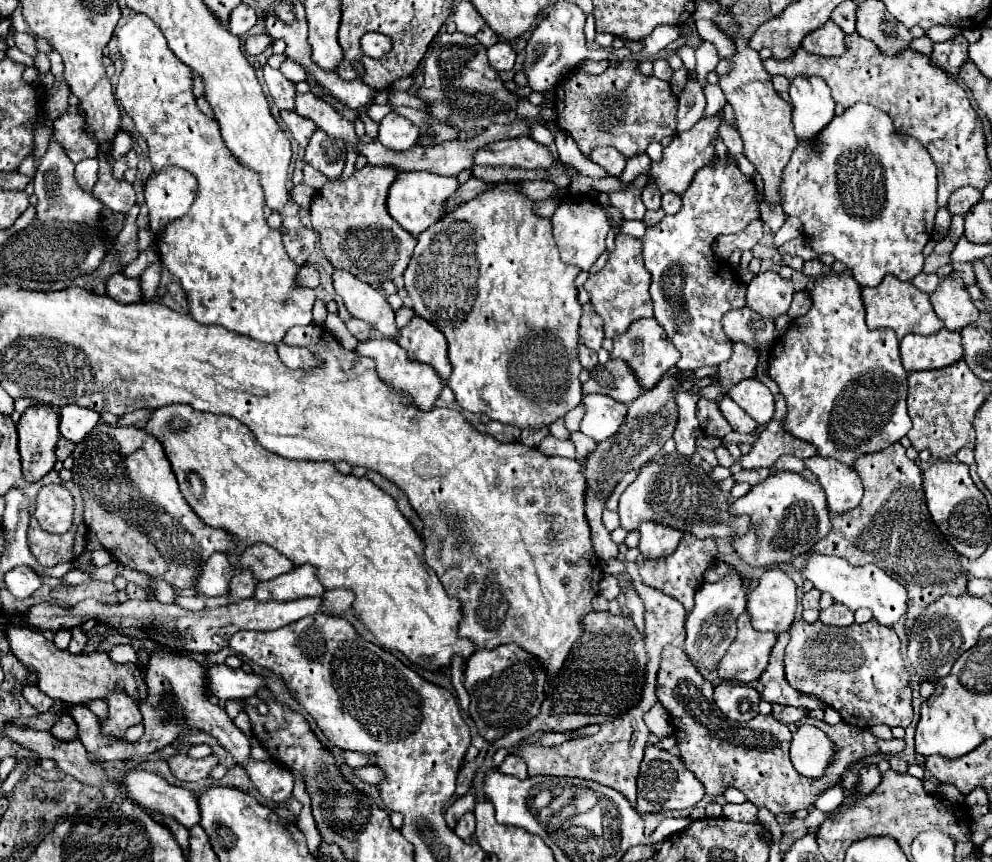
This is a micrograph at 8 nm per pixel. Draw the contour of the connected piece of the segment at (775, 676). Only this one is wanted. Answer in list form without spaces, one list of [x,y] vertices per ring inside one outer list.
[[[788,632],[778,636],[778,642],[770,656],[770,664],[760,676],[756,690],[760,692],[762,700],[770,704],[776,702],[776,704],[786,704],[786,706],[800,706],[806,710],[824,710],[826,704],[818,696],[810,696],[810,694],[802,694],[794,690],[784,678],[784,648],[786,646],[788,646]]]

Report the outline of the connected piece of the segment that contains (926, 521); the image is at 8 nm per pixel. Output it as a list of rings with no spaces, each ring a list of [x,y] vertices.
[[[894,442],[890,448],[876,452],[876,454],[866,454],[860,456],[854,464],[854,470],[862,478],[864,486],[864,498],[860,506],[854,510],[836,516],[832,514],[832,530],[826,538],[822,538],[810,552],[818,554],[832,554],[848,560],[854,566],[864,566],[864,564],[876,564],[880,566],[888,576],[892,576],[896,582],[900,582],[908,590],[908,614],[906,614],[906,628],[914,626],[916,618],[924,608],[940,598],[942,594],[964,594],[966,592],[966,582],[968,576],[960,564],[960,554],[946,542],[944,534],[938,530],[934,520],[930,518],[930,512],[926,508],[926,498],[922,490],[922,472],[906,456],[906,448],[900,442]]]

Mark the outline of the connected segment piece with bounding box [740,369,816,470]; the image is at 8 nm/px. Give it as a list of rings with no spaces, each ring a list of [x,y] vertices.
[[[766,369],[757,372],[756,378],[762,383],[768,384],[768,388],[776,398],[776,414],[770,420],[770,424],[762,430],[760,438],[756,440],[756,444],[752,446],[750,454],[742,454],[740,456],[740,464],[744,466],[744,470],[752,470],[752,468],[770,468],[782,454],[794,454],[800,460],[806,460],[810,456],[816,454],[816,446],[800,440],[800,438],[792,438],[792,434],[788,434],[784,430],[784,418],[786,418],[786,402],[784,396],[777,390],[778,386],[768,376]]]

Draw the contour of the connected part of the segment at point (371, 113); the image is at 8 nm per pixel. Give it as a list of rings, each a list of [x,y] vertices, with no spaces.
[[[388,103],[385,105],[372,104],[368,109],[367,114],[372,120],[380,123],[384,116],[392,111],[393,108]]]

